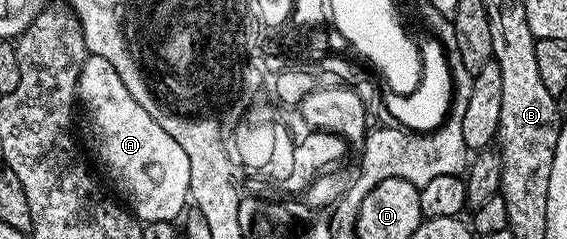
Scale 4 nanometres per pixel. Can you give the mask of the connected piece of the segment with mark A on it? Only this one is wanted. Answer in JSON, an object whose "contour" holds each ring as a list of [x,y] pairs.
{"contour":[[[89,55],[84,61],[78,74],[76,95],[79,107],[84,107],[92,119],[96,152],[108,167],[117,190],[124,195],[123,203],[141,222],[175,221],[185,211],[184,203],[190,200],[190,158],[186,158],[186,150],[138,106],[117,71],[105,59]]]}

